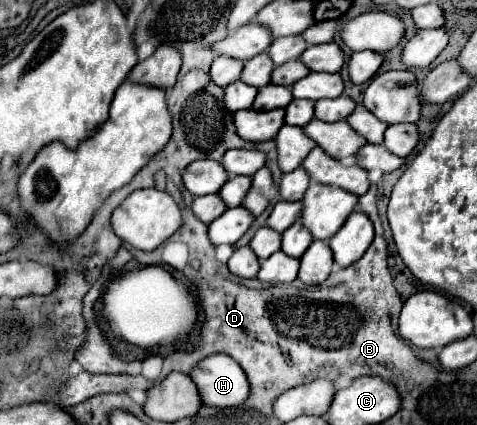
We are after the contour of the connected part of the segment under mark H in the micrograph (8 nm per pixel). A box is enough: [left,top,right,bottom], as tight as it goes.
[189,353,249,407]

